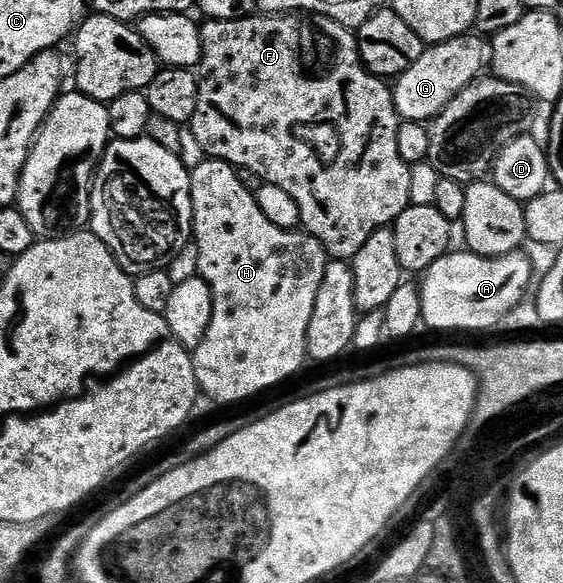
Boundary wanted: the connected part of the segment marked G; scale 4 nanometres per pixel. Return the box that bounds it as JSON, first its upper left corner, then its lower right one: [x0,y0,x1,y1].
[393,33,487,124]

